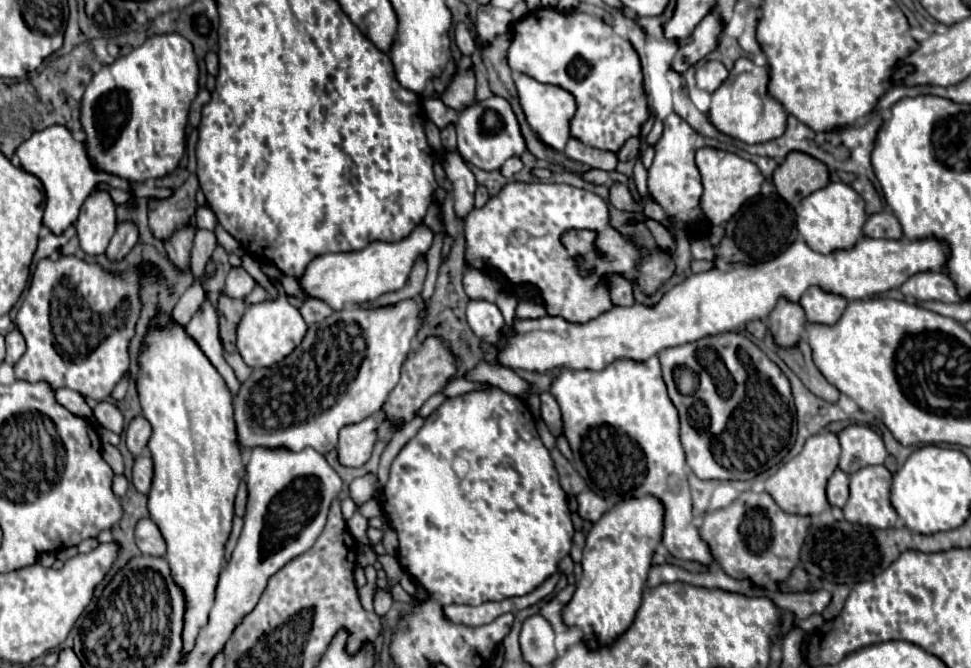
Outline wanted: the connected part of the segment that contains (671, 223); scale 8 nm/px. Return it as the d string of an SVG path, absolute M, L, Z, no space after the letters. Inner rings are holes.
M671 113L663 123L665 131L655 145L655 159L649 169L649 181L647 181L651 201L645 201L643 215L675 231L675 227L689 227L689 221L703 217L699 207L703 187L701 187L701 175L695 165L697 133L677 113Z

